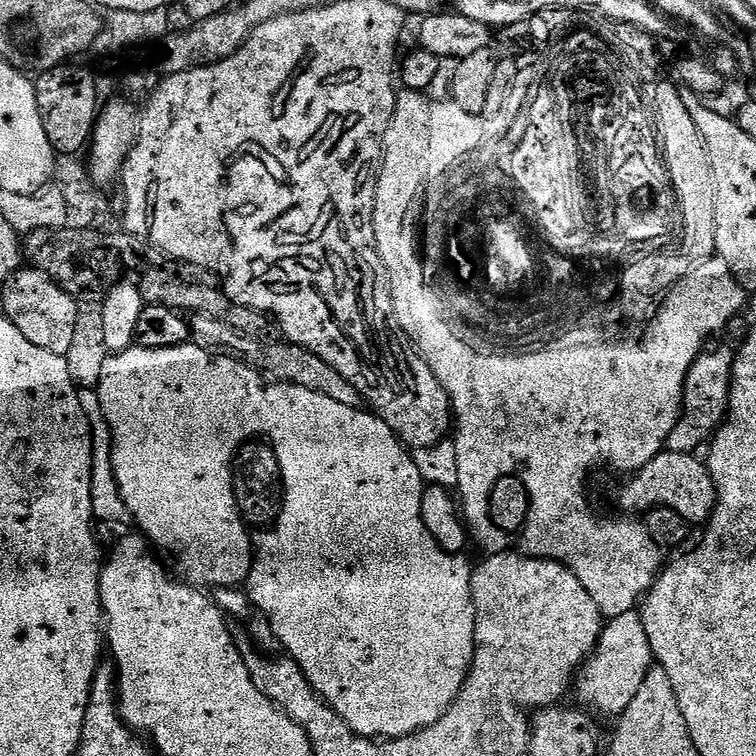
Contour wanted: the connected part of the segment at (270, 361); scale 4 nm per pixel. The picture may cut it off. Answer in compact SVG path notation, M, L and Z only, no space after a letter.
M196 314L190 320L190 340L191 343L197 344L202 350L213 354L225 355L232 357L233 360L243 360L249 368L255 368L257 372L273 381L282 384L293 384L302 386L306 390L314 390L318 394L326 394L326 398L334 398L334 402L342 402L351 408L357 407L361 403L362 397L334 366L322 362L318 354L306 350L302 346L291 342L279 342L275 344L272 340L256 340L255 335L244 336L234 330L221 320L206 318L202 314Z

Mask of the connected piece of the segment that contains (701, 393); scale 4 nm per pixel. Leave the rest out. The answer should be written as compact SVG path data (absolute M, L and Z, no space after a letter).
M728 346L720 347L715 353L705 351L701 353L687 372L684 383L684 394L680 419L674 430L668 436L666 445L670 452L695 453L700 443L707 441L716 429L724 422L728 414L728 396L732 392L732 368L735 360L735 349Z

